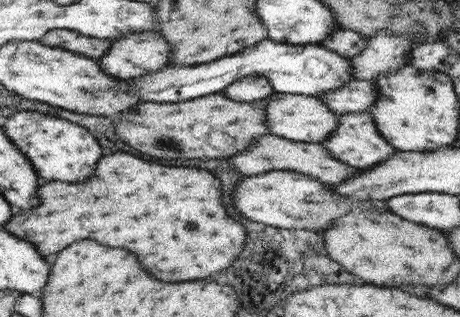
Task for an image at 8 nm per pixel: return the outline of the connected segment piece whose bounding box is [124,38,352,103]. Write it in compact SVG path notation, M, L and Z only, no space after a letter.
M268 38L246 48L244 51L206 64L172 65L124 81L128 94L140 96L144 102L182 102L223 91L229 84L246 76L264 76L271 81L276 92L320 96L344 86L352 80L350 59L320 45L293 45Z

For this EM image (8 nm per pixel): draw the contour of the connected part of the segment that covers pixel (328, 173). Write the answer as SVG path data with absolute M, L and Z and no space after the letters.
M271 133L254 139L246 147L246 150L232 155L230 157L230 166L245 176L264 174L272 170L294 171L304 173L306 176L311 176L328 185L340 183L344 179L352 177L352 175L360 175L364 171L364 169L354 168L354 166L348 166L348 164L336 160L332 156L332 152L326 150L326 146L323 143L294 142L274 136Z

